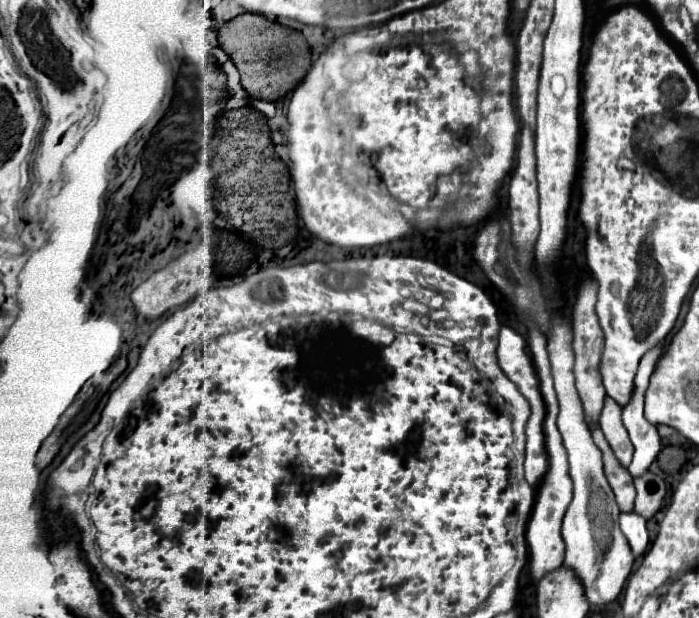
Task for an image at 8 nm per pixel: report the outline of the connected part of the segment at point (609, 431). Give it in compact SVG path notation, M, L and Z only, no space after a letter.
M611 398L605 400L605 408L601 412L599 426L605 434L605 440L609 442L611 450L613 450L615 458L619 460L619 464L623 468L627 468L631 462L631 456L633 456L633 448L631 448L631 440L627 436L623 420L621 420L621 406L615 404L615 400L611 400Z

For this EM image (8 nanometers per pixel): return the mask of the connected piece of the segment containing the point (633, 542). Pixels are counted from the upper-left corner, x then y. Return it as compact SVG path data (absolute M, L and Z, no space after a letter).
M635 512L621 514L619 518L619 528L623 536L627 538L627 544L631 546L635 556L641 556L647 550L649 544L649 534L647 534L647 522L643 516L637 516Z

